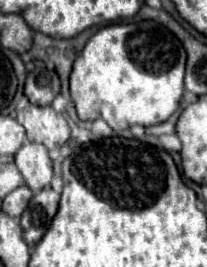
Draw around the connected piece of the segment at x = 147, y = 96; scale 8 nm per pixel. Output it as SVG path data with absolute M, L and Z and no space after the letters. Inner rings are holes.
M154 21L116 23L98 29L74 61L70 95L80 121L104 119L112 129L164 123L184 93L186 51L180 39Z

